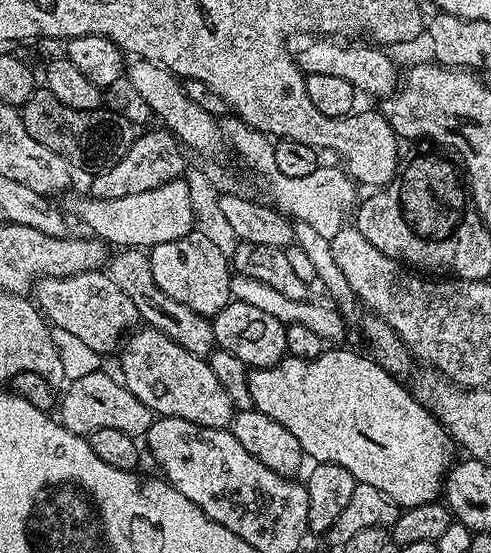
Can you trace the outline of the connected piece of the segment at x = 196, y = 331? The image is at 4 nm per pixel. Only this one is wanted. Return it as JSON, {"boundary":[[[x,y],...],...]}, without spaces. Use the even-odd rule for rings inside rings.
{"boundary":[[[126,246],[115,251],[108,261],[108,275],[124,294],[128,294],[128,299],[132,301],[132,306],[136,306],[139,317],[149,327],[155,328],[160,334],[164,334],[176,346],[184,346],[188,354],[196,354],[203,358],[209,357],[215,351],[214,325],[207,317],[196,314],[184,302],[176,302],[176,298],[168,298],[160,286],[156,286],[156,278],[152,278],[150,269],[150,258],[145,251],[134,246]]]}

